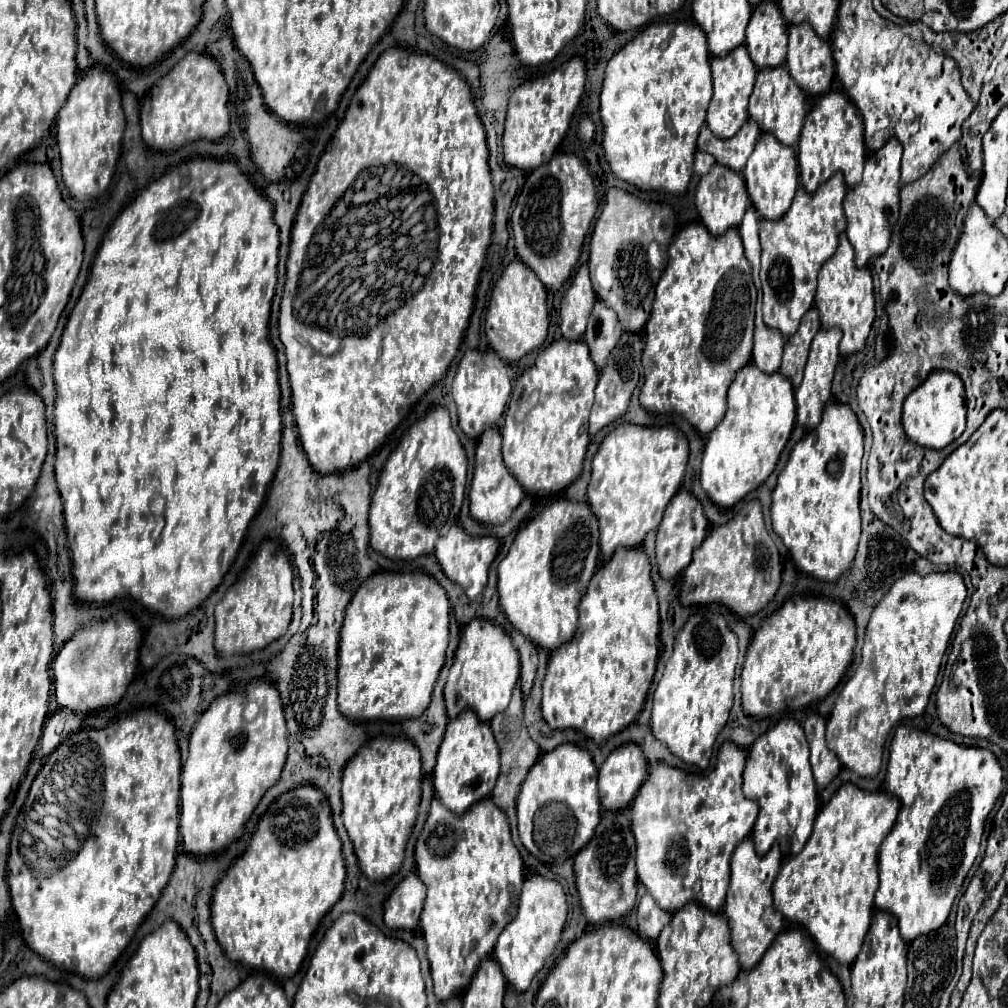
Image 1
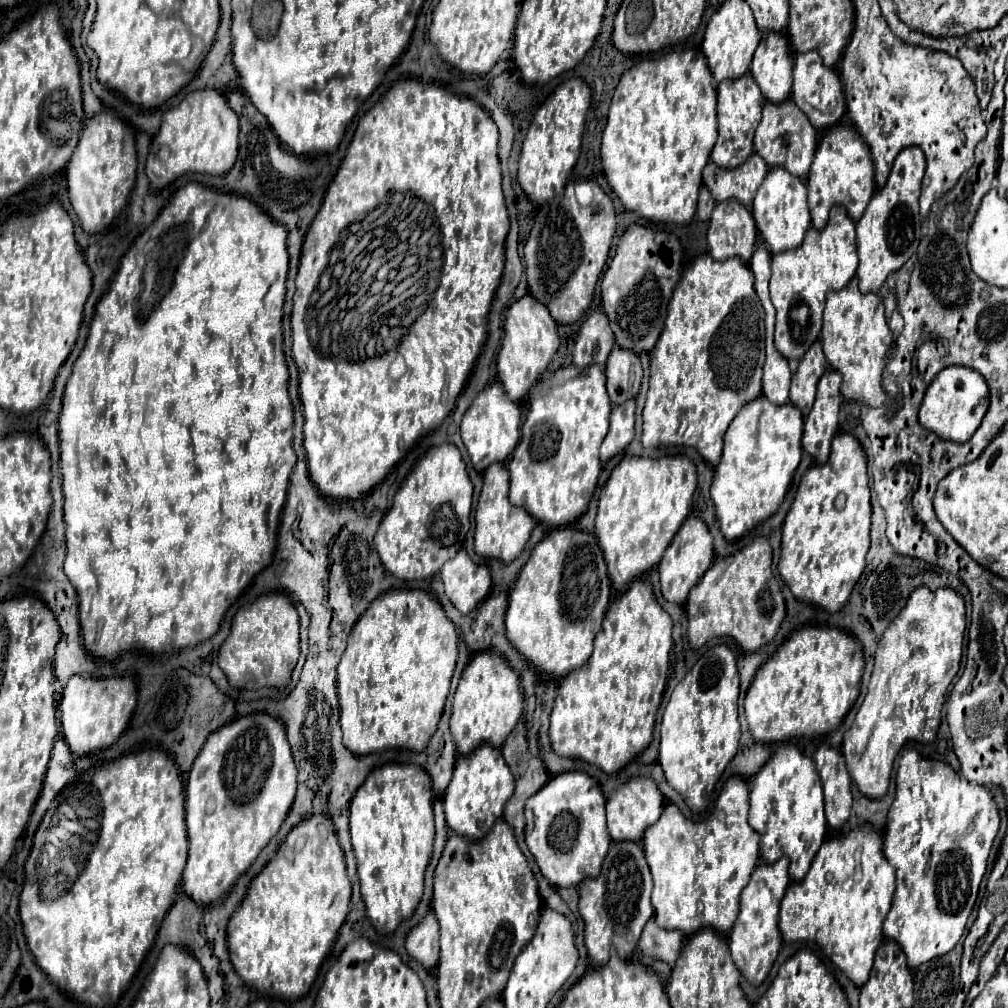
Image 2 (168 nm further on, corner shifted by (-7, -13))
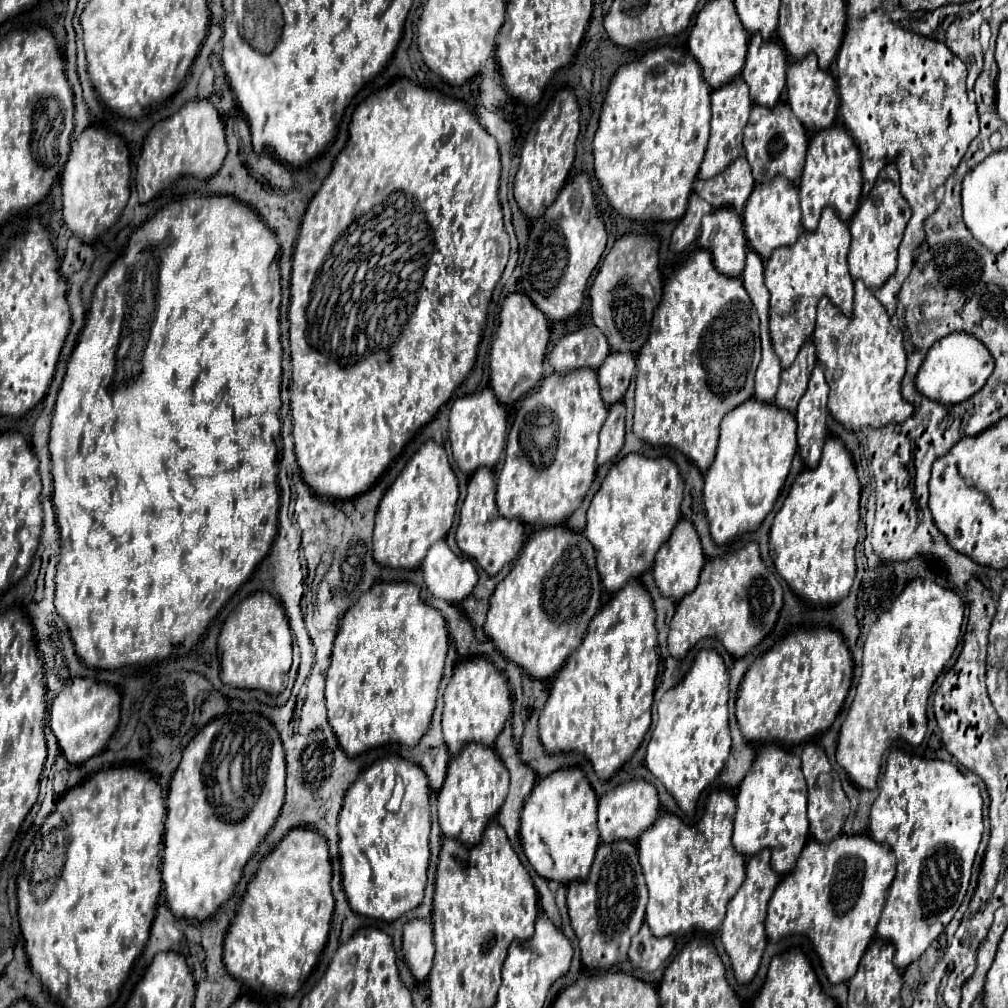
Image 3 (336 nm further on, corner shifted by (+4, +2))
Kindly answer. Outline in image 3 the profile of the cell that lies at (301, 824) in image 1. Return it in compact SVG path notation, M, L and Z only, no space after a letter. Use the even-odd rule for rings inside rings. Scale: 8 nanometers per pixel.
M295 829L261 861L259 871L247 887L241 909L237 911L225 937L223 963L227 973L253 991L293 997L309 977L319 953L327 943L331 915L333 893L327 839L323 839L323 835L319 835L315 829Z

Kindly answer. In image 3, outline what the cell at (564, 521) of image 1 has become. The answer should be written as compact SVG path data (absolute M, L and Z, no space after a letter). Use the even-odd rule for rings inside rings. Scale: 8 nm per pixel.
M559 525L535 531L523 545L511 573L495 587L489 605L483 629L501 655L519 665L531 679L545 681L555 677L567 657L581 645L587 625L601 605L601 579L595 569L593 545L581 533Z

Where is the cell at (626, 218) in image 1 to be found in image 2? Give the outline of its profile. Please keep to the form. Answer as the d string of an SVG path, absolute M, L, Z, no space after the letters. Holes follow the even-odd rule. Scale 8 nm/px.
M630 224L618 238L616 254L608 262L608 268L602 276L600 294L602 308L610 320L610 328L620 348L628 348L636 354L650 352L654 348L662 332L668 300L680 278L680 258L680 240L672 232Z

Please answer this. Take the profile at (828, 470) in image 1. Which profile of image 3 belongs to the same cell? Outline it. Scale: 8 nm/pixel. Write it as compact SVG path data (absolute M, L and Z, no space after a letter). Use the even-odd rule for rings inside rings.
M829 437L819 467L797 475L783 509L775 515L769 533L775 569L805 605L835 605L849 595L855 579L859 495L861 485L849 451L841 439Z

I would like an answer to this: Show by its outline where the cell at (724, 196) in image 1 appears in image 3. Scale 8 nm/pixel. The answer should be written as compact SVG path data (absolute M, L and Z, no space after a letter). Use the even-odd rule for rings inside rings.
M717 209L709 217L703 217L699 245L711 253L713 265L719 273L727 277L741 275L747 239L741 217L733 209Z

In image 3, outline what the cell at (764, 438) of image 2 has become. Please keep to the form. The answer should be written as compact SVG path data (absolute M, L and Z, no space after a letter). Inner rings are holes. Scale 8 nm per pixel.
M749 399L721 421L719 449L713 465L705 473L703 501L709 519L711 539L717 545L729 543L733 537L757 531L773 509L797 451L797 421L793 413Z

